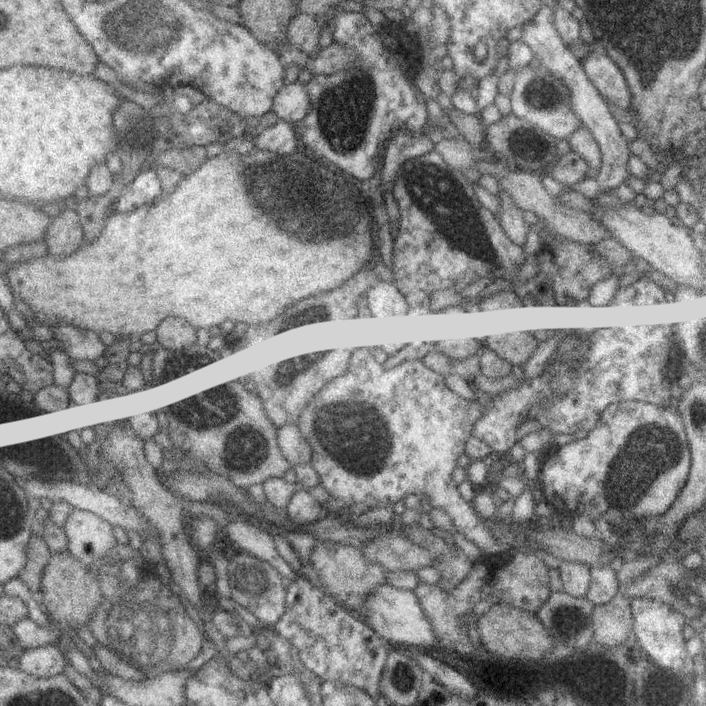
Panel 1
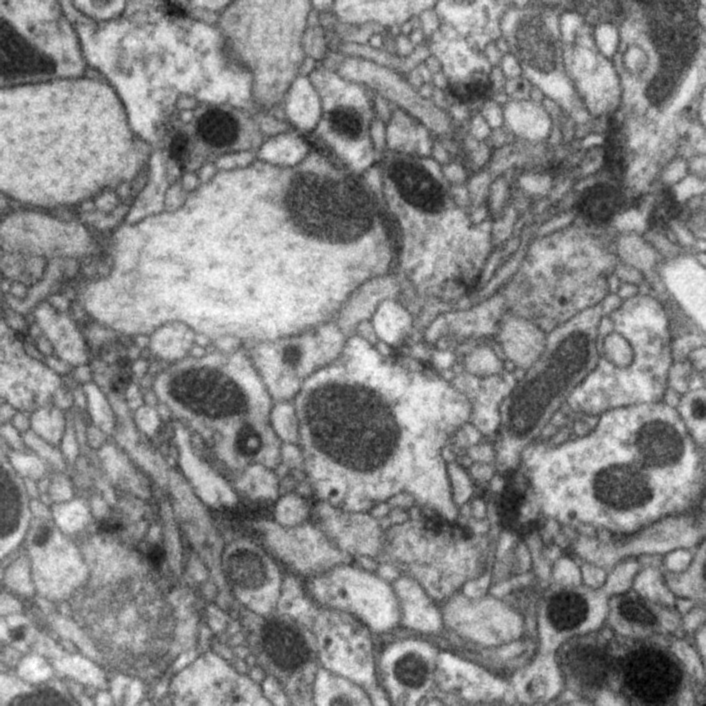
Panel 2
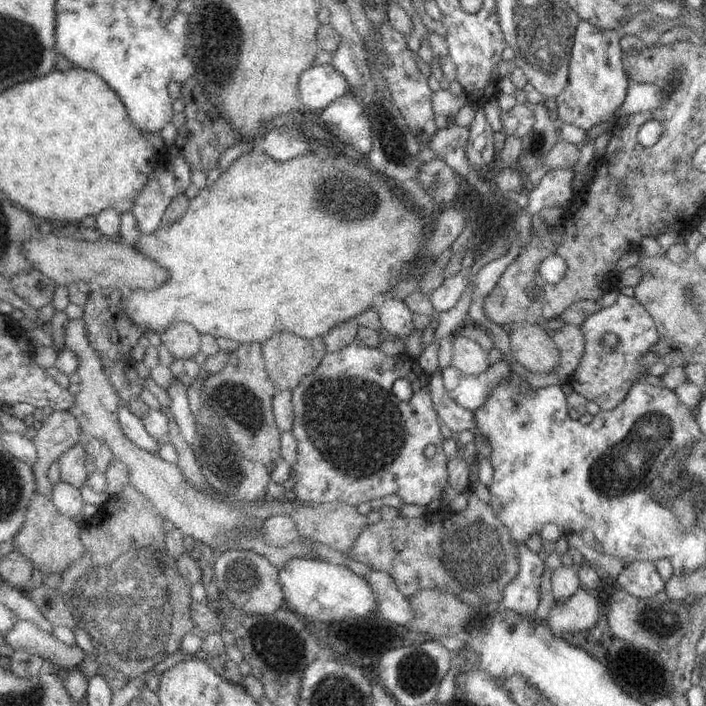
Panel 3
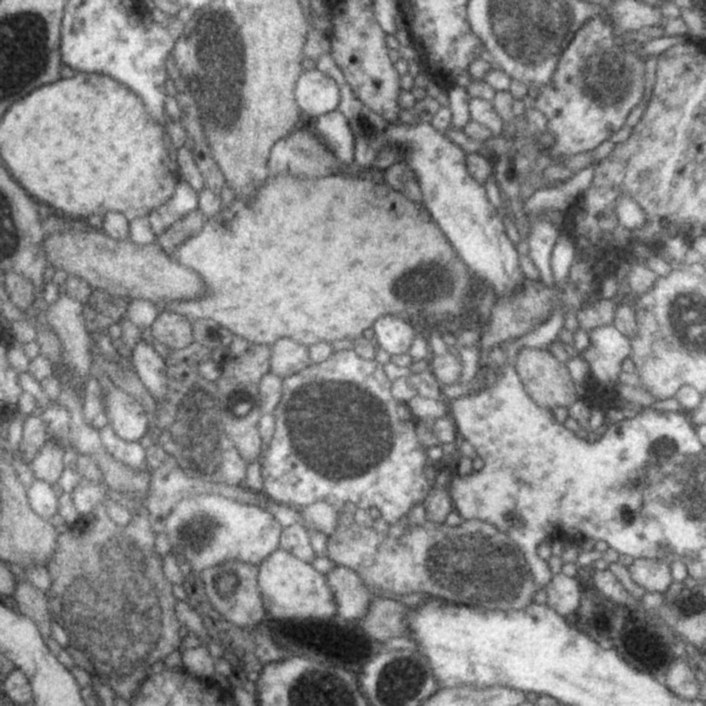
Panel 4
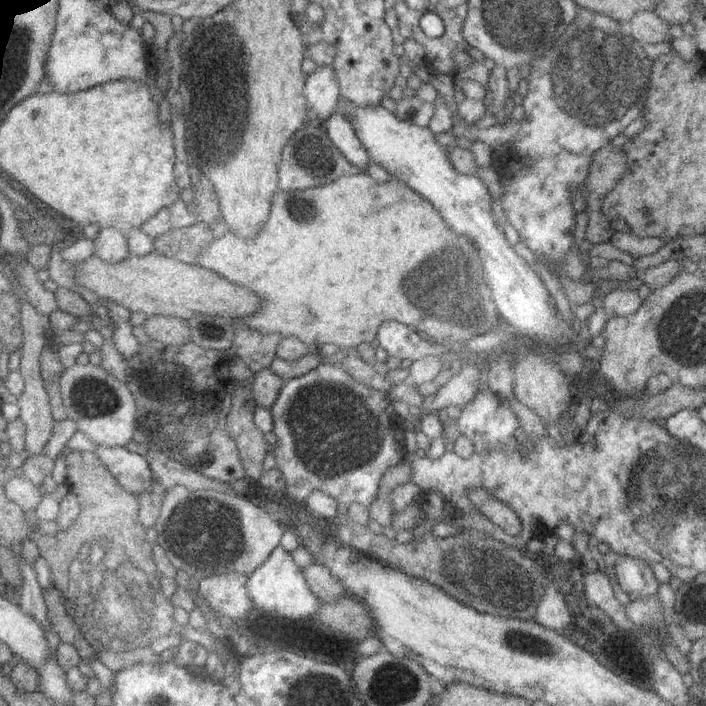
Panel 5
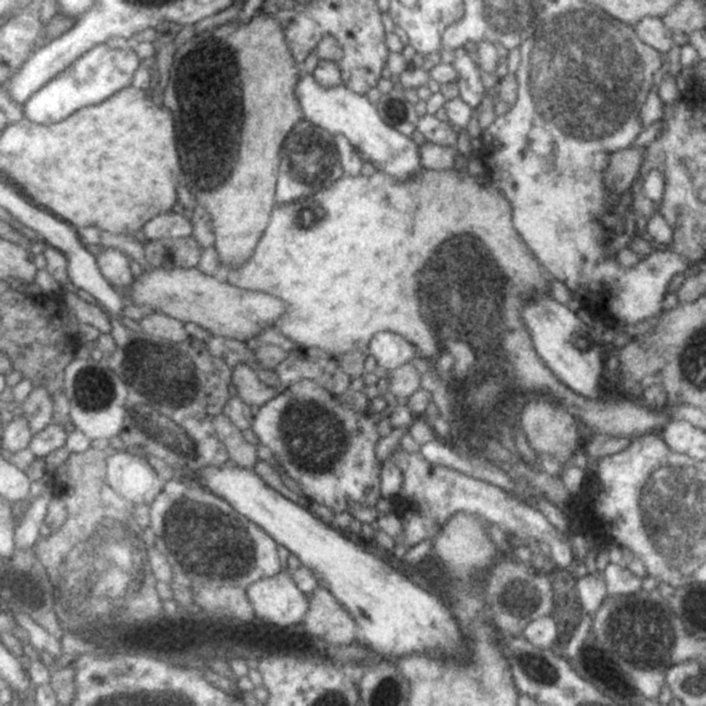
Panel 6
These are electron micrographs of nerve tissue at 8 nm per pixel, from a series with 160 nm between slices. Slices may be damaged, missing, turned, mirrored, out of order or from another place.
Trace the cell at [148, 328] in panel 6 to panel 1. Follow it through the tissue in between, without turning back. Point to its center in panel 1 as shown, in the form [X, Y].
[174, 334]

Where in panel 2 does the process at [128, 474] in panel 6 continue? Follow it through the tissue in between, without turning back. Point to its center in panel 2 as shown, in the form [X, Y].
[101, 414]

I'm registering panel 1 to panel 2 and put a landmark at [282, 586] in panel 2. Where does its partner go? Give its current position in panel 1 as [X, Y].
[284, 595]

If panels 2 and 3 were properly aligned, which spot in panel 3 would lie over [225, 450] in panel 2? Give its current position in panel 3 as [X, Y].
[235, 454]

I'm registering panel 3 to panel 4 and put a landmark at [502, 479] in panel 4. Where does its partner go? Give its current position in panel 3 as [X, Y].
[500, 465]

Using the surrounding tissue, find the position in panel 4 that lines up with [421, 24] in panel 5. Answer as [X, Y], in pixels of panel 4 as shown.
[418, 24]

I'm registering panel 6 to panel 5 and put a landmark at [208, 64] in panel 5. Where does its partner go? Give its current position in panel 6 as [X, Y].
[206, 67]

